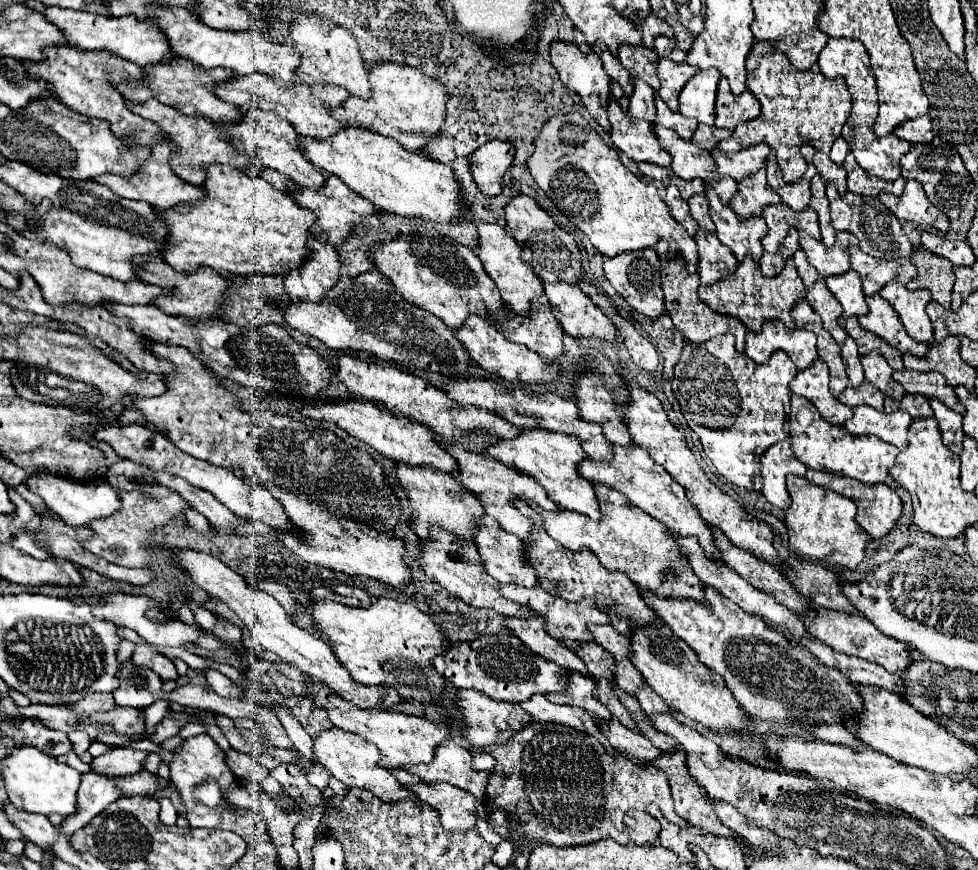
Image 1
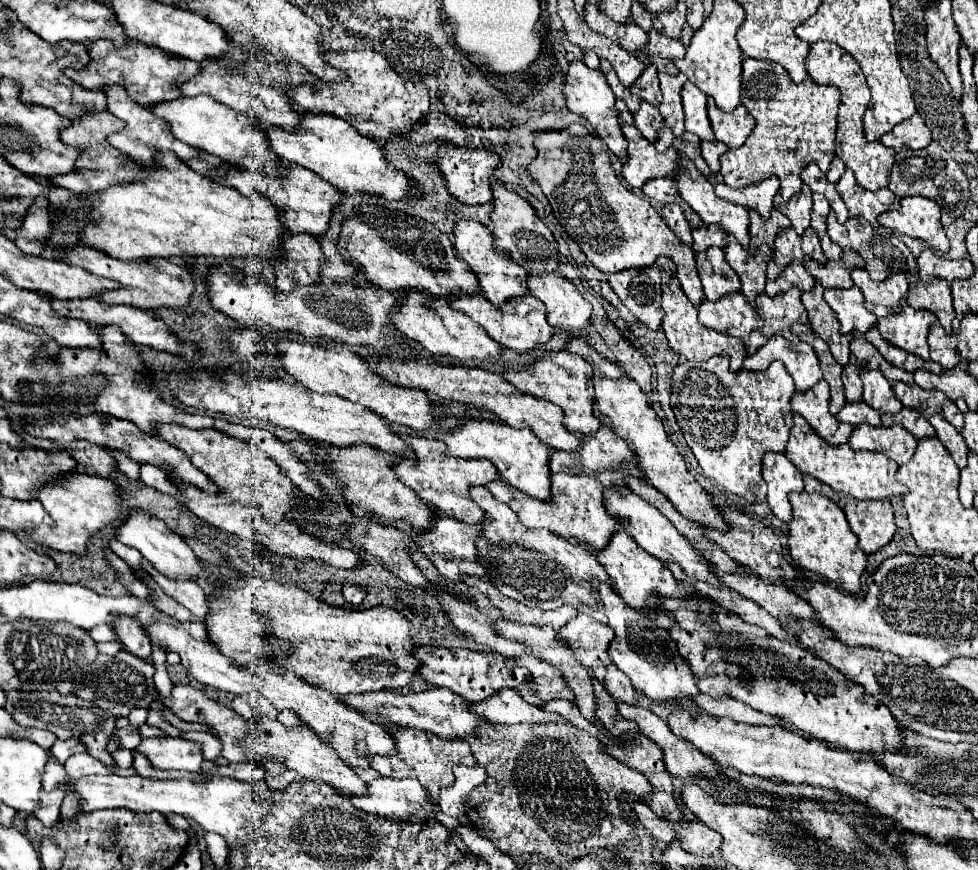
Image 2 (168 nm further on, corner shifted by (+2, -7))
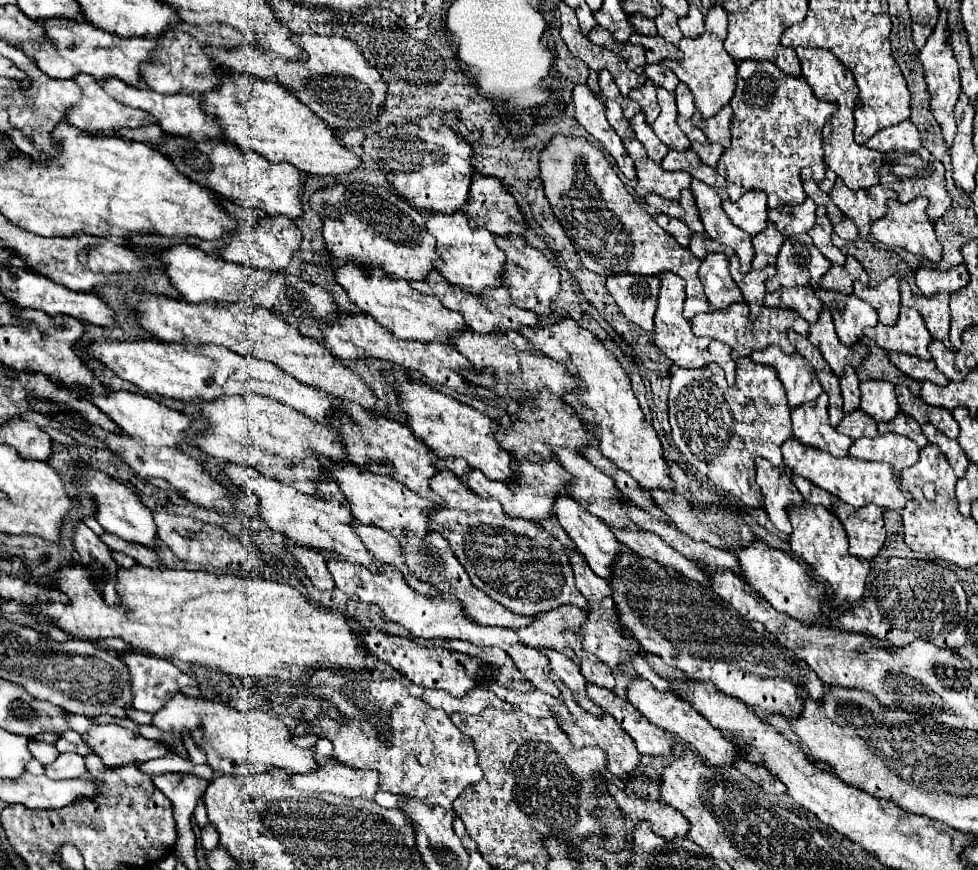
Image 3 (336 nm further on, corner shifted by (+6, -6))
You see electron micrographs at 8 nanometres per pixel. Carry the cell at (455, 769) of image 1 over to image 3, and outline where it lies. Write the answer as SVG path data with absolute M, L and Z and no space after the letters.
M317 668L309 678L299 682L299 694L313 696L317 700L327 702L337 708L343 720L333 720L325 714L319 714L313 722L307 720L307 734L317 734L319 738L327 738L335 746L335 758L347 766L355 768L373 768L379 772L379 790L401 794L409 798L419 798L429 806L453 808L457 796L473 782L483 778L483 772L477 764L477 754L473 748L473 740L463 734L445 714L443 710L433 710L425 706L421 698L413 698L407 692L407 686L399 680L371 680L371 678L355 678L353 672L337 672L331 668Z

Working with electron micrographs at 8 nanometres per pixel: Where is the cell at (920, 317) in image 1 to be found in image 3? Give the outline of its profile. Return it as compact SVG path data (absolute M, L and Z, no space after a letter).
M901 306L901 316L895 326L877 324L873 328L865 328L863 336L875 340L887 352L911 354L923 360L931 358L927 346L933 338L925 328L925 322L919 312L907 306Z

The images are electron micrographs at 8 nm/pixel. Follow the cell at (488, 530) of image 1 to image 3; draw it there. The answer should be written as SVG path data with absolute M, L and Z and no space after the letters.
M317 456L321 462L321 468L325 474L329 474L341 488L345 500L351 504L353 516L363 522L363 524L375 524L383 528L385 532L399 536L399 534L409 534L413 532L415 536L425 536L429 532L429 516L423 514L423 510L431 510L433 502L413 494L405 484L397 482L395 478L389 476L379 476L371 474L367 470L361 470L355 464L335 464L325 456Z

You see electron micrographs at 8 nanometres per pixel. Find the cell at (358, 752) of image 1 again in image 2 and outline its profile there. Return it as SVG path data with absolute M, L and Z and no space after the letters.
M263 719L263 721L255 721L249 735L245 739L241 739L239 743L253 753L273 755L275 759L285 763L287 769L297 771L301 777L321 779L321 781L325 781L325 783L329 783L349 795L365 795L367 783L363 783L363 779L357 777L357 773L353 771L353 767L349 763L345 763L337 755L337 751L333 751L333 747L323 743L321 737L311 727L301 725L295 729L285 729L277 719Z

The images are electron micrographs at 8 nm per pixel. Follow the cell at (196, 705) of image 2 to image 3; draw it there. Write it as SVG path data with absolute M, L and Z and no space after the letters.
M119 652L129 666L129 682L133 684L133 706L145 712L157 712L179 688L195 684L175 664L143 652Z

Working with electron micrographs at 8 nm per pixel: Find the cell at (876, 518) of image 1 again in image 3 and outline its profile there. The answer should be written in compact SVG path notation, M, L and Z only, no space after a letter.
M793 476L791 480L793 480L793 484L797 486L797 490L803 494L805 502L809 502L809 504L821 504L821 506L825 506L829 512L833 512L833 514L839 518L839 522L843 524L843 528L845 528L845 532L847 532L847 538L849 538L849 554L853 554L853 556L857 556L857 558L865 558L865 560L871 560L871 558L875 558L875 556L879 554L879 550L881 550L883 544L885 544L883 510L881 510L879 506L869 504L869 506L863 506L863 508L853 508L853 506L841 502L839 498L835 498L833 494L821 490L819 486L813 486L813 482L809 482L807 478Z

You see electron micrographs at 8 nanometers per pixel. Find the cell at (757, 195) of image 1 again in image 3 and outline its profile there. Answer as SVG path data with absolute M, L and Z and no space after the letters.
M773 222L767 224L765 232L753 236L753 248L755 248L753 270L763 270L765 266L775 264L783 242L785 242L785 236L773 226Z

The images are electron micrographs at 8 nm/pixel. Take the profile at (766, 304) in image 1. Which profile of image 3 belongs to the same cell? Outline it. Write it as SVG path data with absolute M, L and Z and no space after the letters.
M745 302L741 304L733 304L729 306L727 310L715 310L715 312L707 312L707 314L697 314L693 320L691 320L691 332L695 336L707 336L707 338L713 338L713 340L721 340L725 342L727 346L731 346L731 358L733 360L739 360L743 356L749 356L753 354L755 350L761 350L765 346L781 346L781 350L785 354L793 354L795 348L793 344L787 340L787 330L795 330L803 336L809 334L809 324L805 324L797 312L793 310L787 310L787 308L767 308L763 306L761 314L751 322L749 319L749 306L745 306Z

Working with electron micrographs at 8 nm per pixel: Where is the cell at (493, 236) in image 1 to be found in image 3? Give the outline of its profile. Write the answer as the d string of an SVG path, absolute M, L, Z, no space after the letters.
M463 212L455 214L433 214L431 220L427 218L425 228L429 234L437 238L437 254L439 262L435 268L445 276L447 282L465 288L469 292L479 294L485 288L501 286L501 270L505 264L505 254L495 246L495 236L483 228L471 228L469 220Z

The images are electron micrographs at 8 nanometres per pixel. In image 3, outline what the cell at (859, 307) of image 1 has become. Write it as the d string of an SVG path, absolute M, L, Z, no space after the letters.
M817 288L815 294L833 314L837 336L845 346L855 346L861 338L863 328L877 326L879 322L877 312L867 302L855 298L855 294L845 296L841 292L829 292L823 288Z

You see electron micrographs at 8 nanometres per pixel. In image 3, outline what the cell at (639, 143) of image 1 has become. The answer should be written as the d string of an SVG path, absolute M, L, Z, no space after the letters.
M625 138L623 146L633 158L637 168L637 194L645 198L647 194L659 194L667 200L677 200L681 190L691 186L691 176L687 172L667 172L657 162L653 162L645 148L635 138Z

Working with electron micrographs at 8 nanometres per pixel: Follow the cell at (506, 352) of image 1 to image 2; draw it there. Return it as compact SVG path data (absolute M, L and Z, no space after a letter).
M409 291L403 299L399 299L399 303L401 311L393 315L395 327L409 339L419 341L421 347L433 355L447 355L457 361L471 361L471 359L483 361L483 359L497 359L503 351L503 347L499 347L497 341L485 335L481 325L473 323L469 315L449 307L449 303L443 299L429 299L419 291Z

